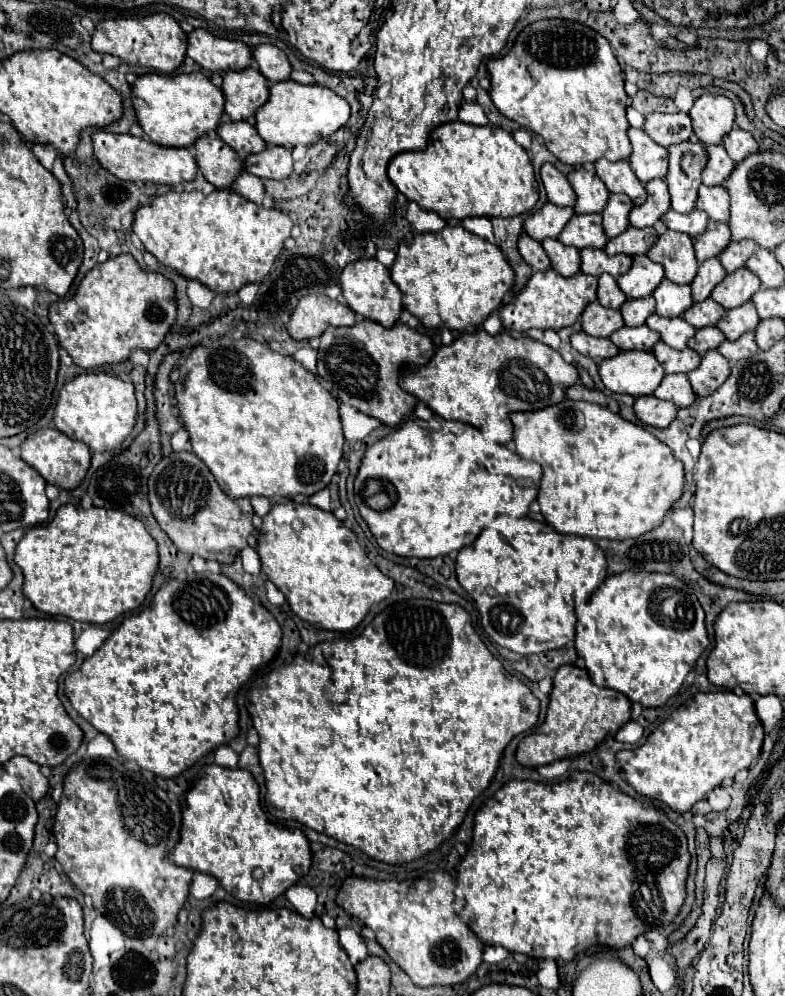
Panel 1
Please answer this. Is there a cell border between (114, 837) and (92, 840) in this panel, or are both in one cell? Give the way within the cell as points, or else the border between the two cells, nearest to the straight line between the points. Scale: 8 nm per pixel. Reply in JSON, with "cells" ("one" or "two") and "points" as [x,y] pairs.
{"cells":"one","points":[[107,840]]}

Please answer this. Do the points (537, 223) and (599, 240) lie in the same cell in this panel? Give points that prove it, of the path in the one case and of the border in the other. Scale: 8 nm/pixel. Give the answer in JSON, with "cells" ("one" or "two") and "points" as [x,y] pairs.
{"cells":"two","points":[[558,239],[560,232],[562,232],[562,230],[566,227],[566,224],[570,221],[570,218],[572,218],[572,216],[575,213]]}

